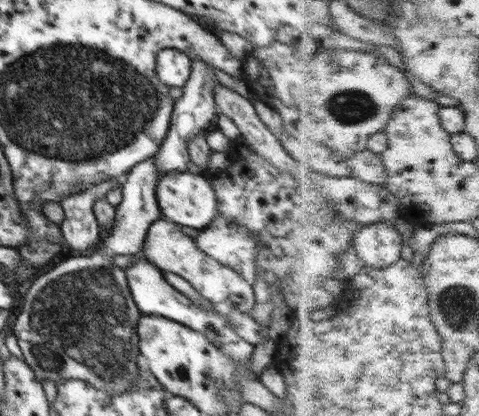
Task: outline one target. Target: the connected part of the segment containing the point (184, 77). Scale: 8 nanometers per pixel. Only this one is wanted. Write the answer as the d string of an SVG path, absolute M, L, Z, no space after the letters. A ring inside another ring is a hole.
M163 49L156 56L157 77L167 87L181 90L190 78L191 62L191 58L177 49Z

